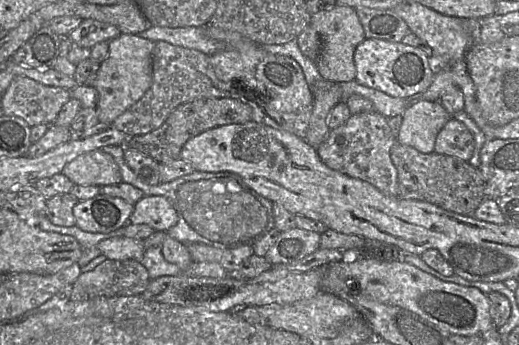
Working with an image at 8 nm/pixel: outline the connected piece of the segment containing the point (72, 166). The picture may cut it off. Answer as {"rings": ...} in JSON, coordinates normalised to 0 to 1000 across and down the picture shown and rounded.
{"rings":[[[183,435],[150,452],[133,470],[119,504],[143,536],[191,539],[235,528],[229,481],[220,458],[198,435]]]}

